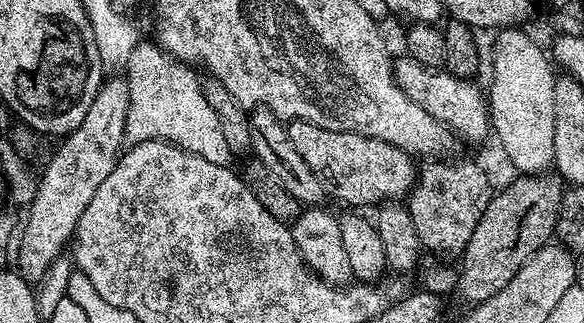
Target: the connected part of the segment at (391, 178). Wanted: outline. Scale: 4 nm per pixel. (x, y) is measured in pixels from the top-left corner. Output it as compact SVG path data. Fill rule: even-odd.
M290 122L287 126L291 145L303 156L307 168L324 182L325 189L349 208L374 207L390 200L401 200L412 190L415 181L414 159L395 144L366 134L352 134L315 125L314 122Z

